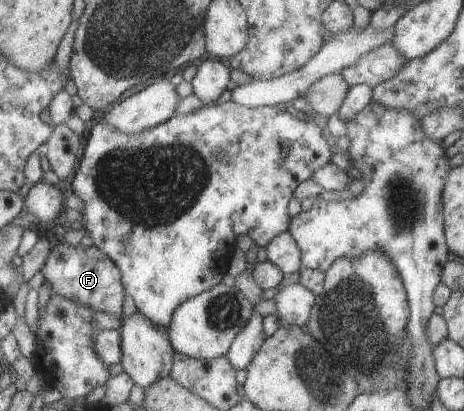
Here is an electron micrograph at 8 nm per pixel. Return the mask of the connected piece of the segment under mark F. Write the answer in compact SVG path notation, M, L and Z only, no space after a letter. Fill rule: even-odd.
M63 241L56 242L48 252L40 271L43 275L42 284L50 288L51 294L78 302L91 308L93 312L105 312L115 318L123 316L121 304L126 294L121 284L119 269L95 245L83 248L68 245Z

